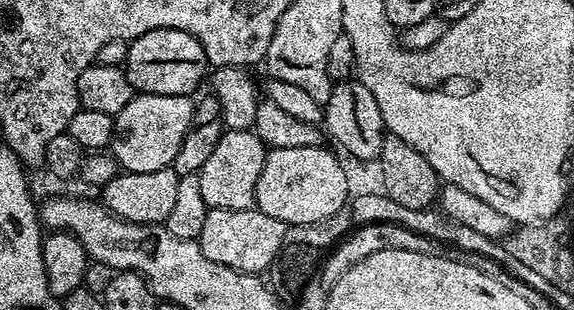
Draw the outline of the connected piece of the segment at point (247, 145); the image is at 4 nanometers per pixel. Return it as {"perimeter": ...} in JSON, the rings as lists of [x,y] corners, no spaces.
{"perimeter":[[[226,130],[220,136],[220,144],[212,151],[212,156],[204,163],[204,168],[197,172],[200,180],[200,193],[204,196],[204,204],[211,210],[253,210],[256,203],[256,180],[260,180],[260,172],[264,172],[264,160],[268,148],[255,134],[249,130]]]}

